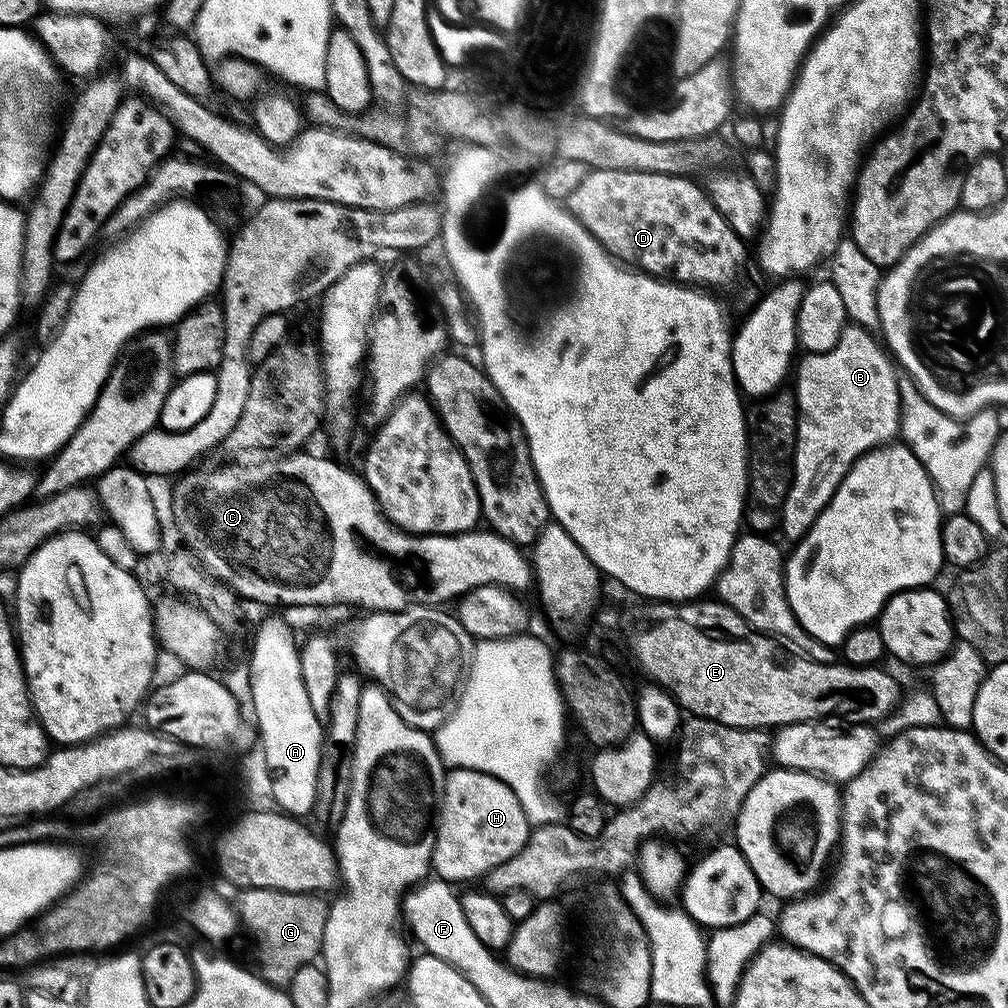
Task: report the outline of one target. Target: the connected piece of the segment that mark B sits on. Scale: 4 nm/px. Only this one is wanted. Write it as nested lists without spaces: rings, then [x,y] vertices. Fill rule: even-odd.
[[[856,330],[848,332],[840,342],[835,344],[833,348],[814,348],[809,347],[808,353],[804,356],[804,361],[800,364],[800,373],[798,379],[800,382],[800,415],[798,417],[798,431],[796,438],[796,470],[792,473],[792,485],[788,491],[788,501],[784,507],[784,518],[782,521],[782,529],[788,535],[789,545],[795,546],[802,542],[802,538],[813,535],[816,531],[816,524],[820,521],[820,515],[824,512],[824,507],[830,502],[830,498],[834,494],[834,490],[840,485],[840,480],[844,476],[844,471],[848,469],[848,464],[852,461],[867,444],[871,444],[885,430],[884,427],[893,423],[893,397],[892,397],[892,375],[886,366],[886,362],[882,358],[882,354],[873,344],[868,341],[867,337],[860,334]]]

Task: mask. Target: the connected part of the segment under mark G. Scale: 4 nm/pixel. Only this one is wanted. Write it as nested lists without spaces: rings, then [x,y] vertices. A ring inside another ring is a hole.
[[[246,888],[239,895],[238,916],[243,927],[245,924],[252,931],[256,956],[260,959],[259,975],[270,984],[288,985],[296,971],[321,955],[329,901],[320,894],[278,889]]]

